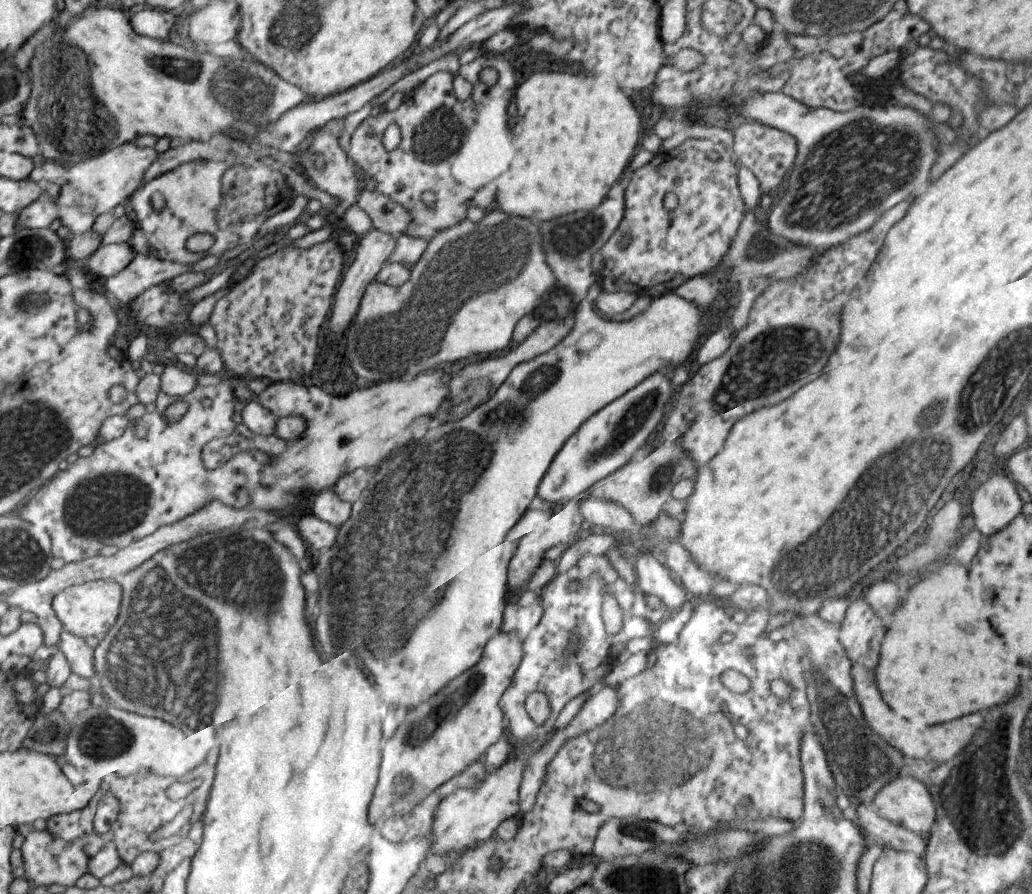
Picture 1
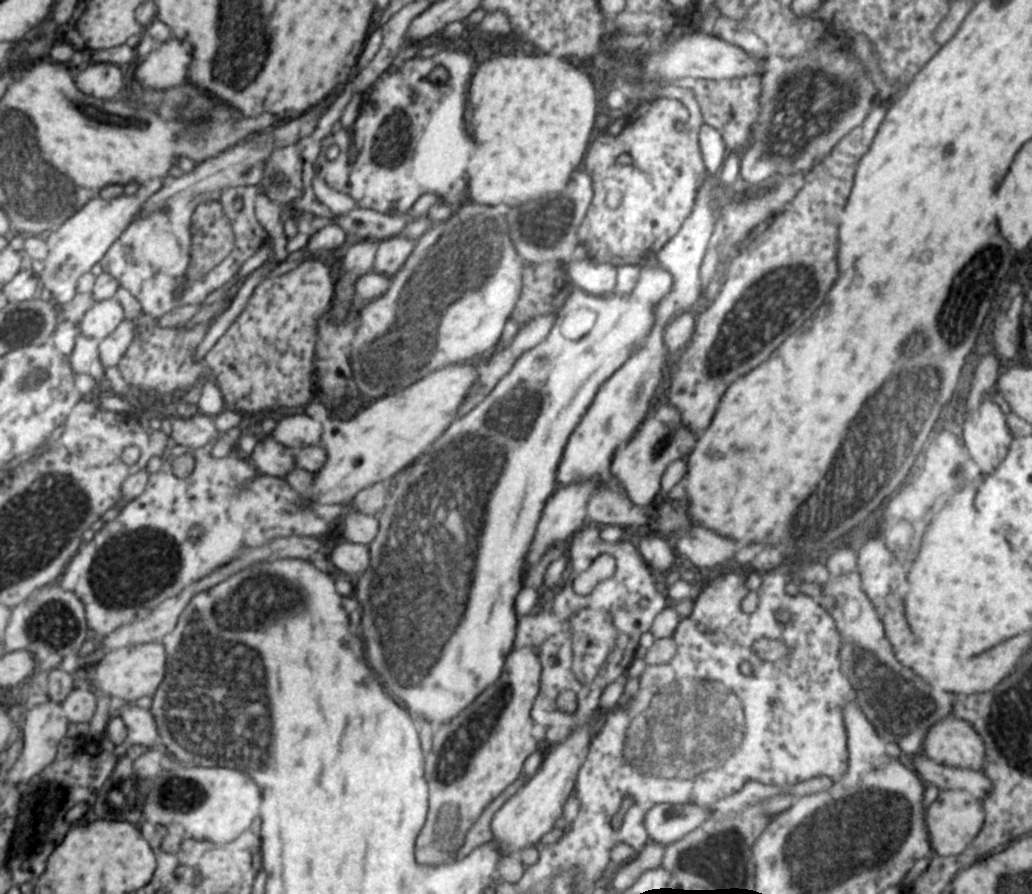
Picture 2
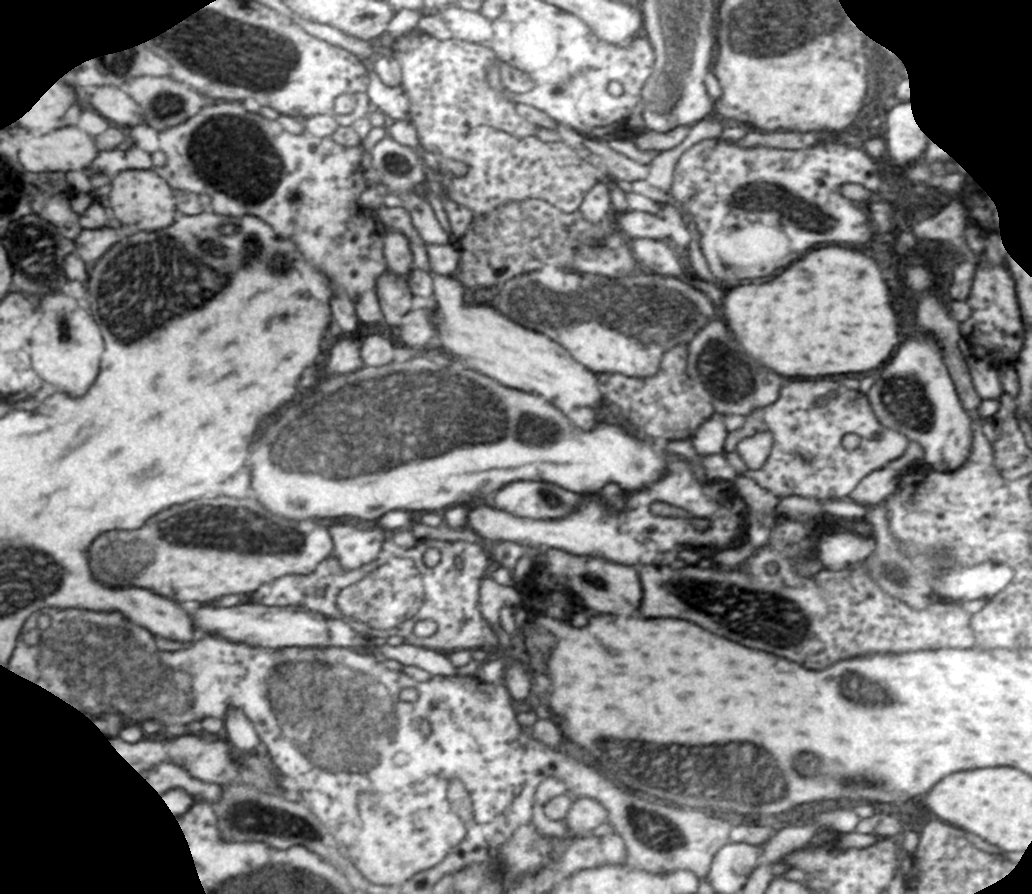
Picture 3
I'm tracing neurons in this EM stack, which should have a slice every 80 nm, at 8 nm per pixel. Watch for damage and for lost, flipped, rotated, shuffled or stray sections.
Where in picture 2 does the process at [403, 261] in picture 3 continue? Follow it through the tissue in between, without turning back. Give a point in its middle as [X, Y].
[271, 457]

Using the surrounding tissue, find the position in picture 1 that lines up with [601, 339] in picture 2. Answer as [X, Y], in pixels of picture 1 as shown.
[605, 363]

